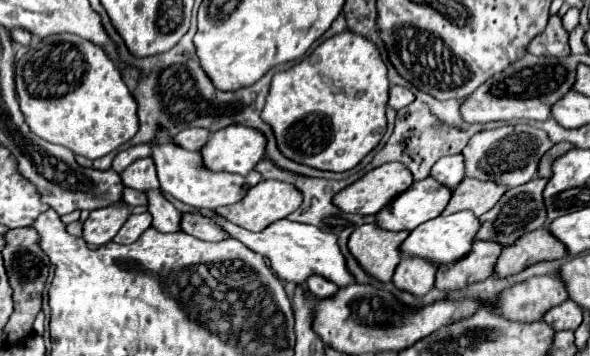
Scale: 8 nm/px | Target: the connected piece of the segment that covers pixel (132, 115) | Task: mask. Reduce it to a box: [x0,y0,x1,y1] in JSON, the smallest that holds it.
[16,34,138,158]

